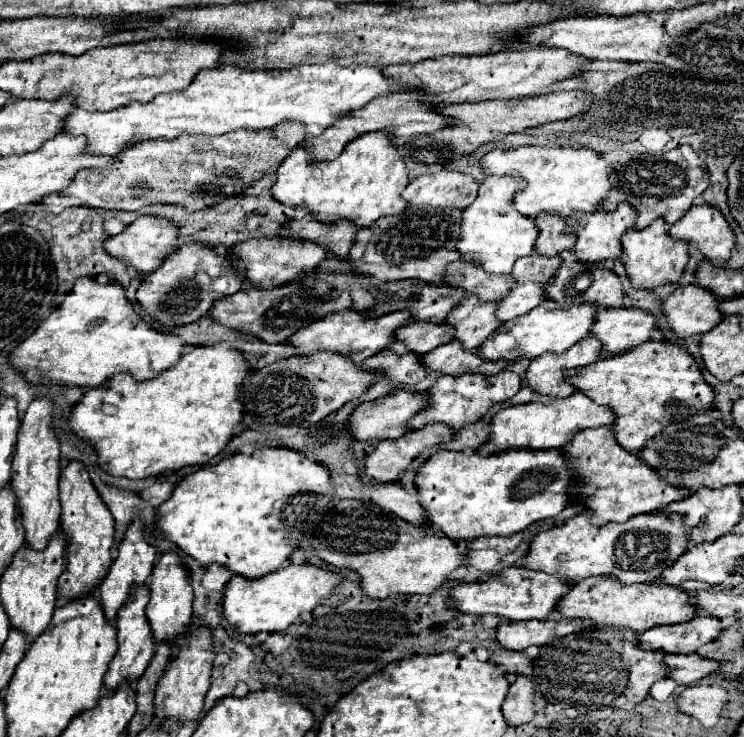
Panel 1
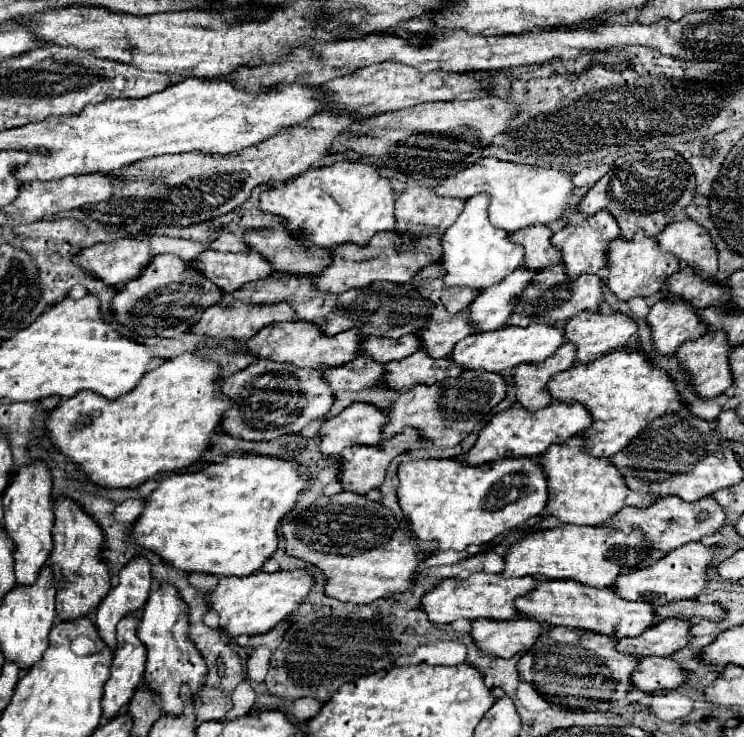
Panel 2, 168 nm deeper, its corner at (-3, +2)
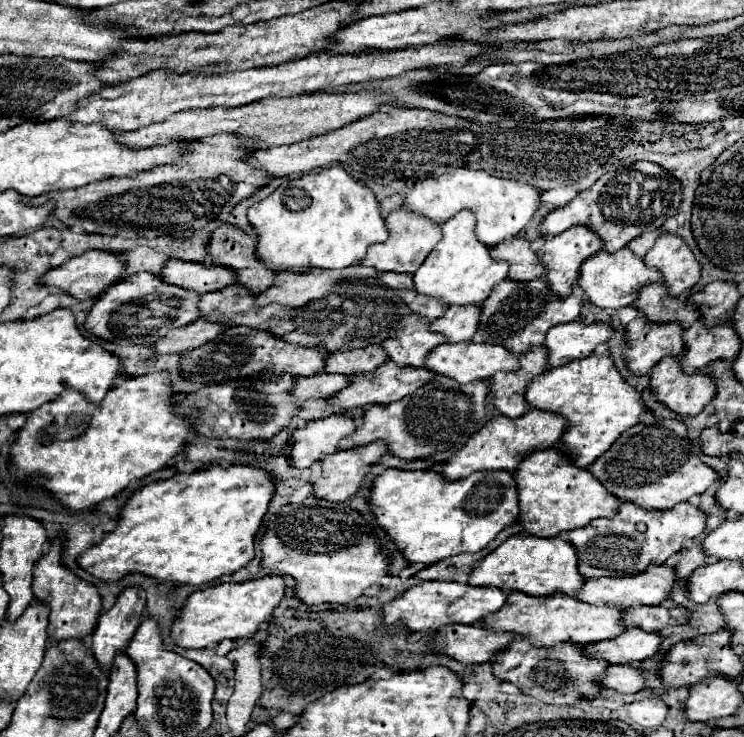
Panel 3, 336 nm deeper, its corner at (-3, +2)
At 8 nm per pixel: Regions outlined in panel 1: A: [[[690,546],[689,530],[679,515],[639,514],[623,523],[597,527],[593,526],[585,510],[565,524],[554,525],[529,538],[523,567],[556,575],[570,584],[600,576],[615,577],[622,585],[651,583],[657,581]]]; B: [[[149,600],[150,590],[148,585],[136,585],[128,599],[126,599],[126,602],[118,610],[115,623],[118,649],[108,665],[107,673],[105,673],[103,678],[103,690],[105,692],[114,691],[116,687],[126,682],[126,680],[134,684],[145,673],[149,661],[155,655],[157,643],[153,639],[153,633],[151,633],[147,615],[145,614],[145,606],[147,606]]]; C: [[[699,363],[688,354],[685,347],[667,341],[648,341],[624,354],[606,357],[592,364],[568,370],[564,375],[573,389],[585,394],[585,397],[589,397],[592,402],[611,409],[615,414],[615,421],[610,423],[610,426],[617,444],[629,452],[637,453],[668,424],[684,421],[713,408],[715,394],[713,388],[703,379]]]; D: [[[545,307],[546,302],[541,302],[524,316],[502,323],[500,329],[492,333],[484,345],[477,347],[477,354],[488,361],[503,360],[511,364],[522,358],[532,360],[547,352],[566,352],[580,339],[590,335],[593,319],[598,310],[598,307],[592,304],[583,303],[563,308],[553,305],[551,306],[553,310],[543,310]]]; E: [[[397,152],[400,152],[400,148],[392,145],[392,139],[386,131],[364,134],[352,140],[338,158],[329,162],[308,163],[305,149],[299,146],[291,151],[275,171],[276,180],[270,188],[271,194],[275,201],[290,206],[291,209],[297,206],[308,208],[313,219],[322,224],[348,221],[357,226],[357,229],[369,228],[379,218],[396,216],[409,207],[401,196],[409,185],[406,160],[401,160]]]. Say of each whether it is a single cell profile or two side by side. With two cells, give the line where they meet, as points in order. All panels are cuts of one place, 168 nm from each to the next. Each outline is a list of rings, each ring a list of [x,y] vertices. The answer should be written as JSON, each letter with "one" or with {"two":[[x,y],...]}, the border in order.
{"A":"one","B":"one","C":"one","D":"one","E":"one"}

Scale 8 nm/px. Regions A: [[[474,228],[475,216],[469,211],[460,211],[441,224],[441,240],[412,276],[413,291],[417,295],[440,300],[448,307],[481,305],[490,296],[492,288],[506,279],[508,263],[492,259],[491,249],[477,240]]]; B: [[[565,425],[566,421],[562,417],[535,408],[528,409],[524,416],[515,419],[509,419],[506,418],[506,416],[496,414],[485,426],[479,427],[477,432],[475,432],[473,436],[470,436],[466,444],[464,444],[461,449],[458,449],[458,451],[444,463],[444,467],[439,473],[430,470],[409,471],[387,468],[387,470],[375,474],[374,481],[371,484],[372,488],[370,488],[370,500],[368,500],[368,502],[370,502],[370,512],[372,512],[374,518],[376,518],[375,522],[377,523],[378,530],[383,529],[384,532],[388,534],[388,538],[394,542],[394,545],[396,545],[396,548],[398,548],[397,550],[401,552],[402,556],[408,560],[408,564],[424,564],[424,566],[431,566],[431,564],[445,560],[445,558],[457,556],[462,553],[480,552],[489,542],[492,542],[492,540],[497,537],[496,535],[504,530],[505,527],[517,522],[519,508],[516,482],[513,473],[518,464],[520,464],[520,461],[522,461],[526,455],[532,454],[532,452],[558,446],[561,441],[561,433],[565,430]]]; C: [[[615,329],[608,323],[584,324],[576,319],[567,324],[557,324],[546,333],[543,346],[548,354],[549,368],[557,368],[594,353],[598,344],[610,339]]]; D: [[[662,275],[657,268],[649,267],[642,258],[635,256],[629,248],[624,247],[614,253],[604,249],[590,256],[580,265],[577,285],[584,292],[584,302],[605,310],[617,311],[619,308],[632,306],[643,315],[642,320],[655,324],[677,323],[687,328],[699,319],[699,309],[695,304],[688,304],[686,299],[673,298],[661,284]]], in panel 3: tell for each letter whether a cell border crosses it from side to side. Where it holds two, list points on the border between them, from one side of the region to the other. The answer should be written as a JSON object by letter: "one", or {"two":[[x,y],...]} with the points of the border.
{"A":"one","B":{"two":[[512,473],[503,469],[480,470],[454,480],[446,479],[439,474]]},"C":"one","D":{"two":[[660,283],[646,283],[636,293],[636,299],[631,305]]}}

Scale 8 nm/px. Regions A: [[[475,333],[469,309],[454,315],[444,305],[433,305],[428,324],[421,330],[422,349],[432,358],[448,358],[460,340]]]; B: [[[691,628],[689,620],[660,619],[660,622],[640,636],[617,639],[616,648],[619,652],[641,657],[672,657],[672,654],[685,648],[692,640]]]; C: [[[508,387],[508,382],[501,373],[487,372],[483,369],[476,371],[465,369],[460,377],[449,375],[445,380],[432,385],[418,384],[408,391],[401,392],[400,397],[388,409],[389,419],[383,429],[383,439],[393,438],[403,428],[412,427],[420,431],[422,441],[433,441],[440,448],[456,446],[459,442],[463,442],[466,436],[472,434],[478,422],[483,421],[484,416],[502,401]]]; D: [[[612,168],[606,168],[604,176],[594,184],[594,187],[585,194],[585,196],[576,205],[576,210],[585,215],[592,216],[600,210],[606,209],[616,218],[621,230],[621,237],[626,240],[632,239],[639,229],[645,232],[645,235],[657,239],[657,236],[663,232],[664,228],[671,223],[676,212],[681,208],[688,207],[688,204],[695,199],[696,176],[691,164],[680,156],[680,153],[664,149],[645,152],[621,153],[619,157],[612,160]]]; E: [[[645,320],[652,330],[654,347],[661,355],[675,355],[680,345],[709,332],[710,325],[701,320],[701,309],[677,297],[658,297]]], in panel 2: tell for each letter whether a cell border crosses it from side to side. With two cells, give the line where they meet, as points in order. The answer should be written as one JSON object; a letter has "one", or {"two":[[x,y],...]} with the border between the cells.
{"A":"one","B":"one","C":"one","D":"one","E":"one"}

